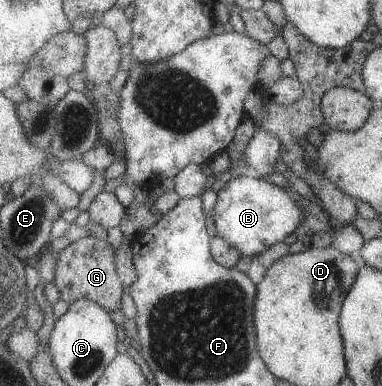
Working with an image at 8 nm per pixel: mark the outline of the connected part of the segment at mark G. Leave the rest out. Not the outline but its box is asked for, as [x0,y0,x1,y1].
[54,236,124,312]

